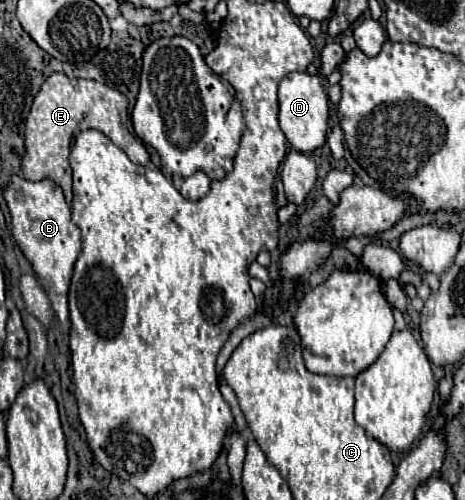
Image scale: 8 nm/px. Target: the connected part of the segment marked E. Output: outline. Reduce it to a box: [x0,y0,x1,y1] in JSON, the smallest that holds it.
[21,74,149,204]

